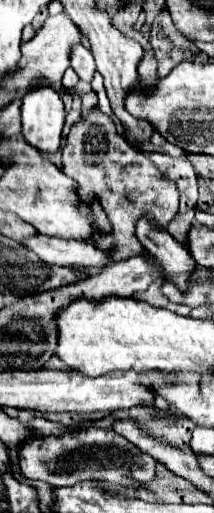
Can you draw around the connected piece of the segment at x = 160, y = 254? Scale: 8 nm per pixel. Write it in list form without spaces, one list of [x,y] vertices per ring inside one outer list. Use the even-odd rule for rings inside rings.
[[[144,218],[138,222],[136,236],[160,264],[162,278],[168,278],[168,282],[172,282],[180,292],[186,292],[190,276],[196,268],[196,262],[188,254],[188,250],[178,244],[166,230],[156,230],[152,222],[144,222]]]

